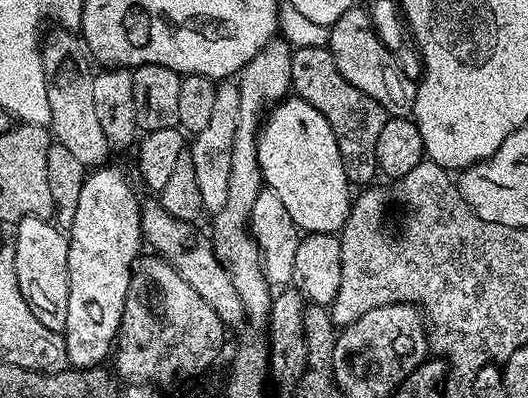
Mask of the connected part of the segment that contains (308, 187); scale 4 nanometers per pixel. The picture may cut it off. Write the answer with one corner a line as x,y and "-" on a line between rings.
295,96
277,102
271,107
259,131
256,155
263,185
276,194
278,200
285,206
286,212
293,218
296,227
309,234
336,234
343,230
354,198
351,193
348,195
350,183
344,171
344,161
338,152
338,140
334,140
334,132
330,132
330,124
326,124
326,116
322,116
318,108
306,104

